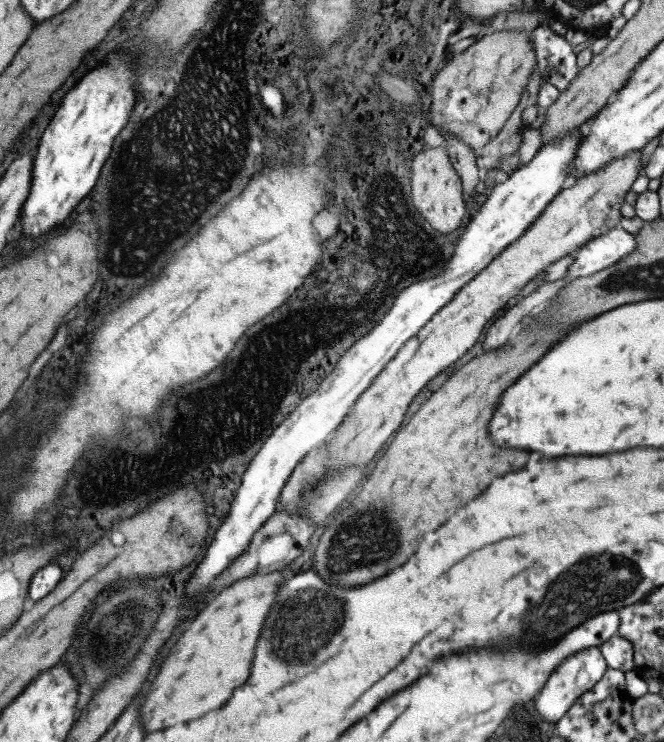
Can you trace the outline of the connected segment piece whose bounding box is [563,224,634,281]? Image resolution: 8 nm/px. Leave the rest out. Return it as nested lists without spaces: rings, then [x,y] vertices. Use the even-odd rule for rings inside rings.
[[[617,225],[584,242],[572,255],[572,263],[564,272],[564,278],[569,281],[589,276],[607,268],[626,254],[634,250],[633,233]]]

